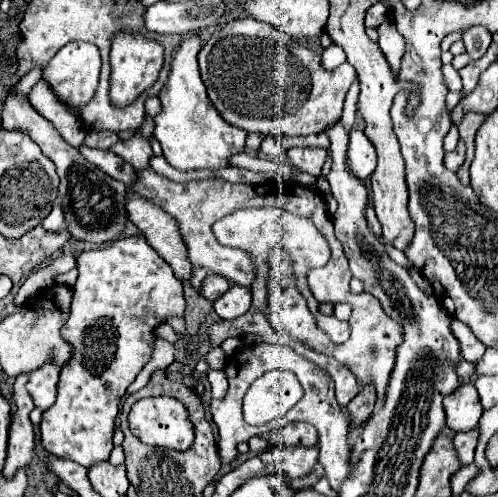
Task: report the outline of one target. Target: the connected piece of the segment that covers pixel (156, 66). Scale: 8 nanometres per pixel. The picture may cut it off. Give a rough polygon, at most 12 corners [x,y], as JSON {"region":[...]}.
{"region":[[126,30],[112,36],[110,102],[132,104],[158,80],[164,48]]}

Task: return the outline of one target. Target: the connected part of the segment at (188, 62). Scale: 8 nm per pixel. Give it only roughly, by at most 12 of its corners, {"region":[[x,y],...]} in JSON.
{"region":[[198,36],[180,44],[154,136],[180,172],[228,168],[246,130],[206,96]]}

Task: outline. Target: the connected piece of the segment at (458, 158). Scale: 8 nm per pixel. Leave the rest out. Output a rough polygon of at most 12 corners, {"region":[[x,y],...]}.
{"region":[[460,140],[456,150],[446,154],[444,164],[458,170],[464,162],[466,144]]}

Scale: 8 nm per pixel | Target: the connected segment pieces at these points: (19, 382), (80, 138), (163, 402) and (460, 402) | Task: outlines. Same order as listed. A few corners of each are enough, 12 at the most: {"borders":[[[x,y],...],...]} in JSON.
{"borders":[[[26,376],[12,392],[4,474],[12,478],[34,456],[34,426],[28,418],[34,402]],[[40,80],[30,104],[76,146],[84,142],[82,122]],[[146,398],[128,415],[144,444],[186,450],[192,424],[174,398]],[[460,384],[444,400],[448,428],[476,428],[482,404],[474,384]]]}

